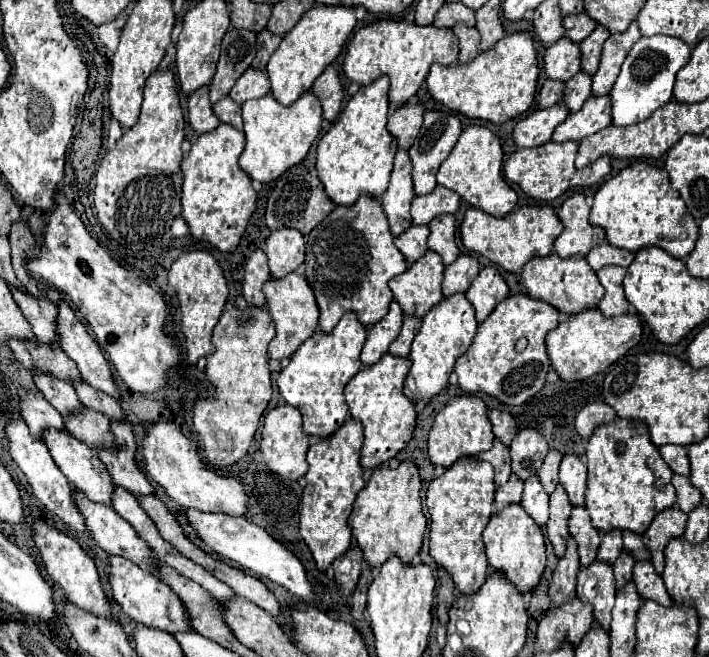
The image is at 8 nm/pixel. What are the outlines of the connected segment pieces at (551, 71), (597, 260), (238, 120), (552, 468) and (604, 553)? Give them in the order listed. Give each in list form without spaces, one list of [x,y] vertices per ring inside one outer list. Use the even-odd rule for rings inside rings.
[[[569,38],[557,40],[551,48],[545,50],[543,56],[543,70],[549,80],[561,80],[567,82],[571,76],[579,72],[579,46],[571,42]]]
[[[601,244],[595,246],[589,254],[587,254],[587,264],[597,272],[603,266],[623,266],[627,268],[629,262],[633,260],[633,254],[627,250],[619,250],[611,244]]]
[[[229,96],[219,100],[219,104],[213,106],[215,116],[223,122],[223,124],[231,124],[237,130],[243,130],[243,118],[241,118],[241,104],[235,104]]]
[[[549,450],[549,454],[547,454],[547,458],[545,458],[545,462],[543,462],[543,466],[541,466],[541,470],[539,470],[539,482],[543,484],[543,488],[545,488],[545,492],[547,494],[551,494],[553,490],[555,490],[555,486],[557,486],[557,480],[559,480],[559,464],[561,464],[561,454],[559,452],[555,452],[555,450]]]
[[[611,530],[609,534],[603,536],[603,542],[599,546],[597,552],[597,560],[599,562],[615,562],[615,558],[619,558],[623,548],[623,540],[621,540],[621,532],[619,530]]]

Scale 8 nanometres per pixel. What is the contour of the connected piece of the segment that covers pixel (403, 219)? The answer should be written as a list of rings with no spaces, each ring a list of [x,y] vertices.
[[[399,150],[395,154],[393,162],[393,174],[387,192],[381,196],[383,212],[389,220],[389,228],[393,236],[403,234],[411,226],[409,206],[413,200],[413,186],[411,186],[411,158],[405,150]]]

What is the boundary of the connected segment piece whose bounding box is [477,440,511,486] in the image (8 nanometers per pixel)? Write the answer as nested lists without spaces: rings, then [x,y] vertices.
[[[499,440],[493,442],[493,448],[487,452],[481,452],[477,460],[485,460],[495,468],[495,484],[501,486],[509,480],[511,476],[511,458],[509,458],[509,448],[503,446]]]

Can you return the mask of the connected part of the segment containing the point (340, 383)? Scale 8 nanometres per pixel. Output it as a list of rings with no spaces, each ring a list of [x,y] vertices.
[[[345,314],[341,322],[333,328],[331,334],[321,330],[315,332],[313,338],[305,340],[299,350],[293,354],[289,364],[279,372],[277,386],[281,398],[295,406],[303,416],[303,430],[309,436],[329,438],[339,426],[347,420],[347,404],[343,396],[345,384],[361,370],[361,348],[367,338],[367,330],[355,318],[355,314]]]

